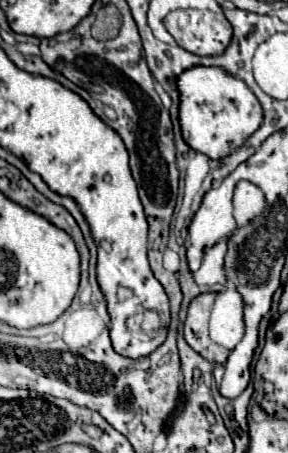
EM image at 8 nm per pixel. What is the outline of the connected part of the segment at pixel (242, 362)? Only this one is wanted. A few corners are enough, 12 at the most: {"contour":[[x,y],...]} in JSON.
{"contour":[[271,307],[245,317],[245,337],[231,351],[219,387],[235,399],[249,385],[259,321]]}

